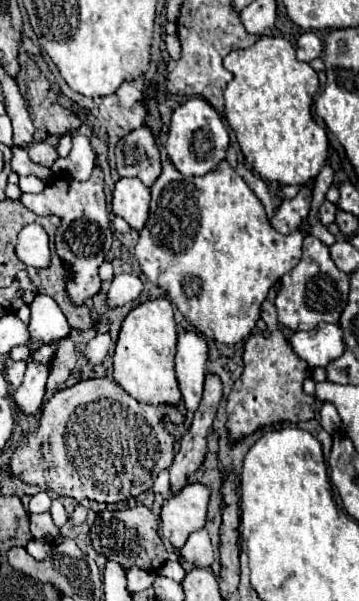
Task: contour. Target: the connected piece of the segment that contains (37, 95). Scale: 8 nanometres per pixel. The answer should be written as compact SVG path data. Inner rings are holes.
M27 52L19 54L19 64L21 64L21 70L17 74L17 84L19 84L19 90L21 90L23 98L27 100L27 110L31 114L31 120L33 120L33 126L35 126L35 138L33 138L35 142L43 142L49 136L71 134L73 130L83 126L83 120L81 120L79 114L75 114L71 108L63 108L57 102L57 94L51 90L47 78L43 76L39 66L33 62L33 58Z

